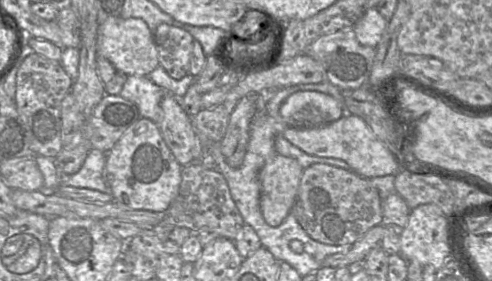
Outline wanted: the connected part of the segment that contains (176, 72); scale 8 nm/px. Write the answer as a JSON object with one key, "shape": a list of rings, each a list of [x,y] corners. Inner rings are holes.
{"shape":[[[160,24],[153,32],[159,66],[176,80],[189,74],[194,37],[186,30]]]}

